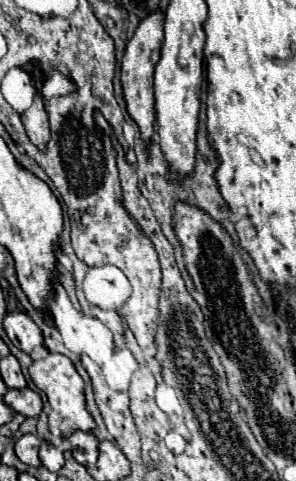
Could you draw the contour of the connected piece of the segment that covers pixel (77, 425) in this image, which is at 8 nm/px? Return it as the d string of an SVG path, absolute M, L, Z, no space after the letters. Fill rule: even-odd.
M48 355L40 361L34 361L30 365L30 377L38 389L42 389L48 397L50 403L50 415L48 415L48 427L54 437L64 437L68 439L74 431L94 431L96 423L86 409L86 399L84 399L84 379L78 375L74 363L66 355Z

